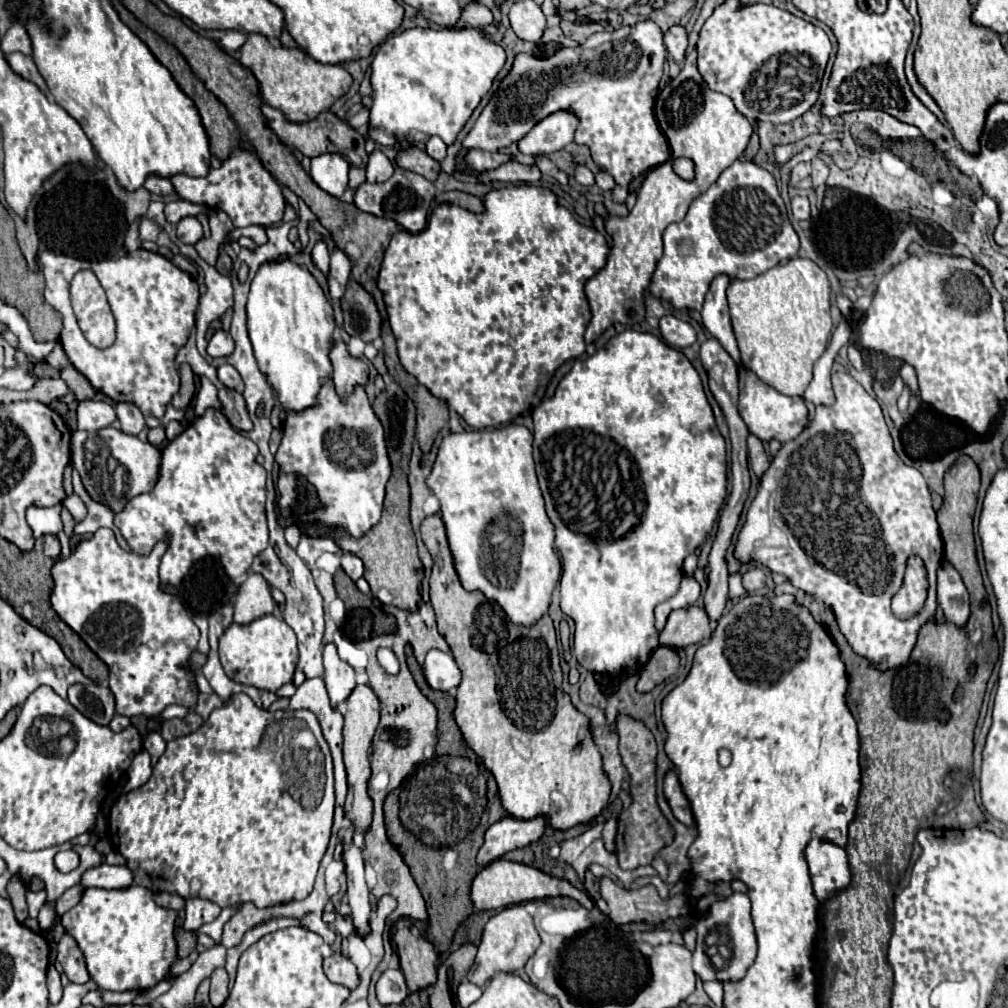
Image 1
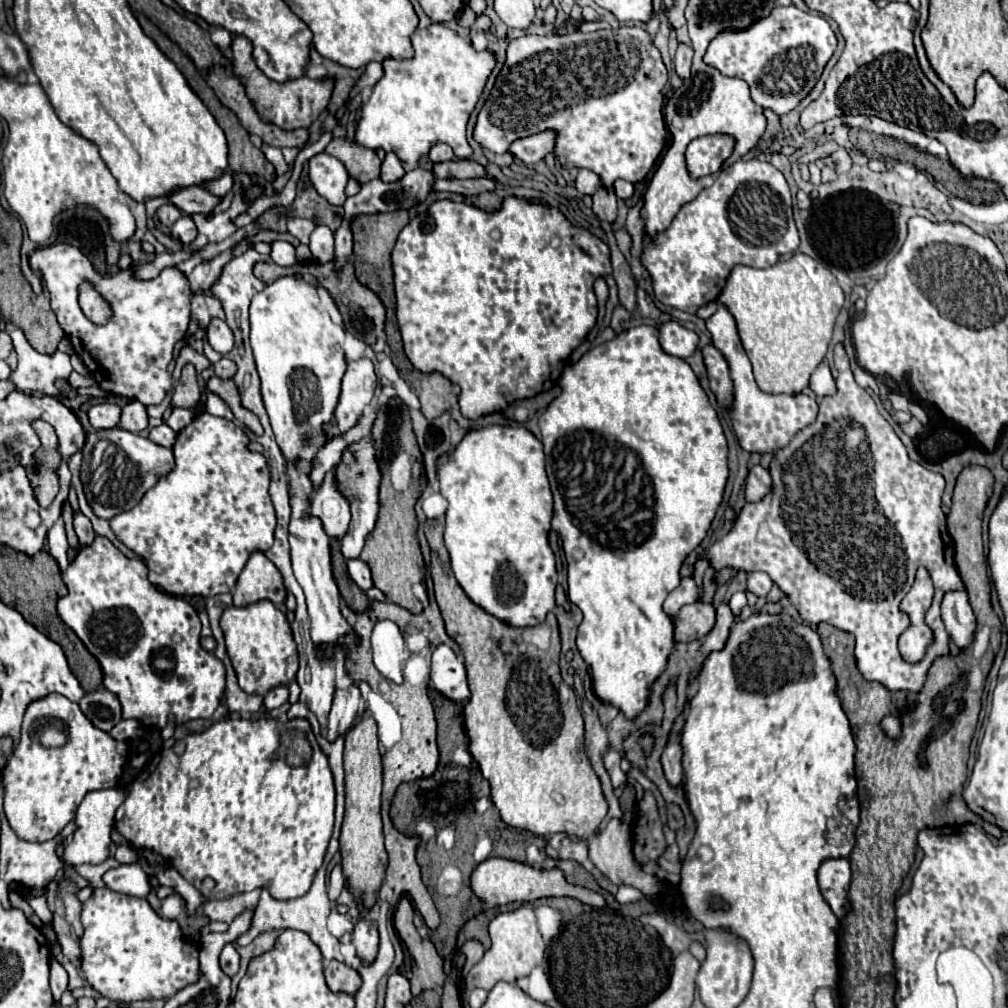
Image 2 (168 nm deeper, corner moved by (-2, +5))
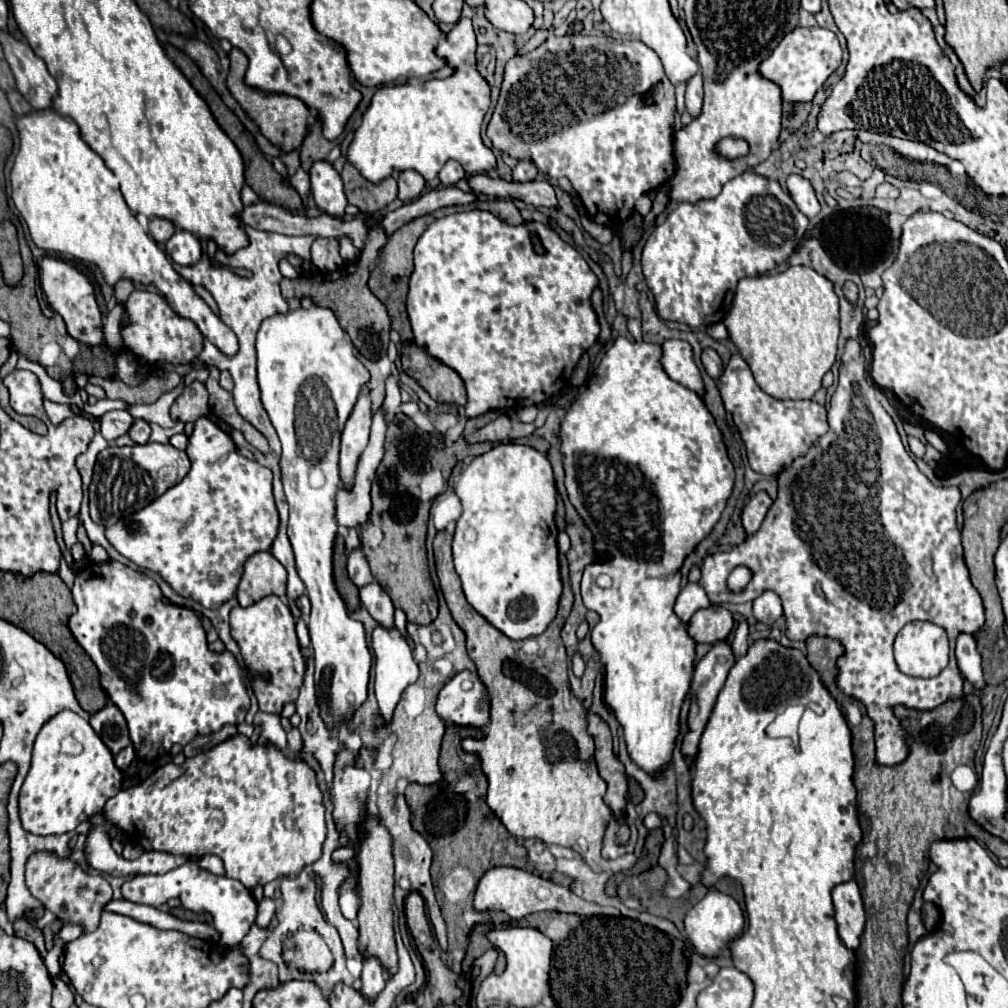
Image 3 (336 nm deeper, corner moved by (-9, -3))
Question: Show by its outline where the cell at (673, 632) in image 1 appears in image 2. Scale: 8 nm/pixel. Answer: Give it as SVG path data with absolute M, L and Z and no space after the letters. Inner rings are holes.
M696 601L684 605L674 617L674 641L694 641L710 633L714 627L714 607L712 603Z

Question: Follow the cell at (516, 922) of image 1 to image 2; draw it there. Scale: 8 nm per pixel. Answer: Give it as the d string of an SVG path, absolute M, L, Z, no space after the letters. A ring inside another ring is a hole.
M522 905L514 911L498 913L490 921L490 939L492 947L484 953L484 957L470 969L466 977L466 989L482 987L490 991L498 981L514 983L518 977L526 977L532 967L540 965L545 960L546 943L536 929L536 915L530 905Z

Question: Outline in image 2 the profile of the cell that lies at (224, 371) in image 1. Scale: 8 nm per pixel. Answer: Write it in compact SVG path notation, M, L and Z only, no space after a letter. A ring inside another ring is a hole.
M222 357L222 359L214 365L214 373L216 373L218 377L222 377L222 379L232 379L234 373L236 373L236 365L234 365L234 361L230 361L228 357Z

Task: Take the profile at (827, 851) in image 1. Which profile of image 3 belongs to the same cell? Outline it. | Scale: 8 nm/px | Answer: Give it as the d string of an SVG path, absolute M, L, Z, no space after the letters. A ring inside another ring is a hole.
M855 881L841 883L833 889L833 905L835 905L835 921L837 933L843 945L851 951L861 943L861 933L865 929L865 909L861 901L861 891Z

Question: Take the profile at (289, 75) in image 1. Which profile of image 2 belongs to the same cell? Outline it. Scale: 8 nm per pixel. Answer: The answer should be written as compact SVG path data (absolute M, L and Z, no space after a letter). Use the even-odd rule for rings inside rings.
M238 35L232 41L232 53L234 53L234 73L240 77L240 81L246 87L248 97L254 101L254 107L258 109L260 117L268 123L274 123L282 129L298 129L298 127L310 127L318 115L328 107L330 103L330 95L334 89L334 79L332 77L324 77L324 79L310 79L306 75L286 81L286 83L276 83L272 79L268 79L258 65L252 59L252 41L244 35Z

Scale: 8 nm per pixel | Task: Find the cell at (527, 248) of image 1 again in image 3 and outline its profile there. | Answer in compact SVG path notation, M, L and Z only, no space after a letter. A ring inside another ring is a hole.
M475 209L475 211L453 213L453 215L447 215L443 219L437 219L419 237L417 247L415 247L415 271L413 271L411 281L409 281L407 313L409 313L409 319L411 319L413 333L415 333L415 343L419 347L423 347L429 355L433 355L435 359L449 365L451 369L455 369L461 375L461 379L465 381L465 387L467 387L467 395L469 395L465 413L467 413L467 417L477 417L477 415L483 415L491 409L519 409L519 407L527 407L527 405L541 405L541 403L549 401L553 395L559 395L569 385L571 373L573 373L579 357L599 337L599 323L597 323L595 311L591 309L591 303L589 303L589 297L591 297L595 287L597 287L597 277L589 269L585 259L569 243L565 243L553 229L549 229L547 225L525 223L525 225L513 227L513 225L503 223L501 219L497 219L489 211ZM531 235L541 237L541 243L547 249L545 255L537 255L533 251Z

